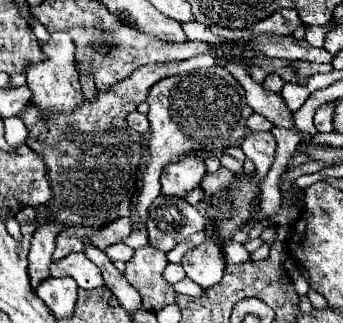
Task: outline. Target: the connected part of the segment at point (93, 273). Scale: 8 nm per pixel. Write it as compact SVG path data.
M72 253L60 261L54 261L50 265L50 275L52 277L70 275L76 279L76 283L80 283L80 289L94 289L104 283L100 269L84 253Z

